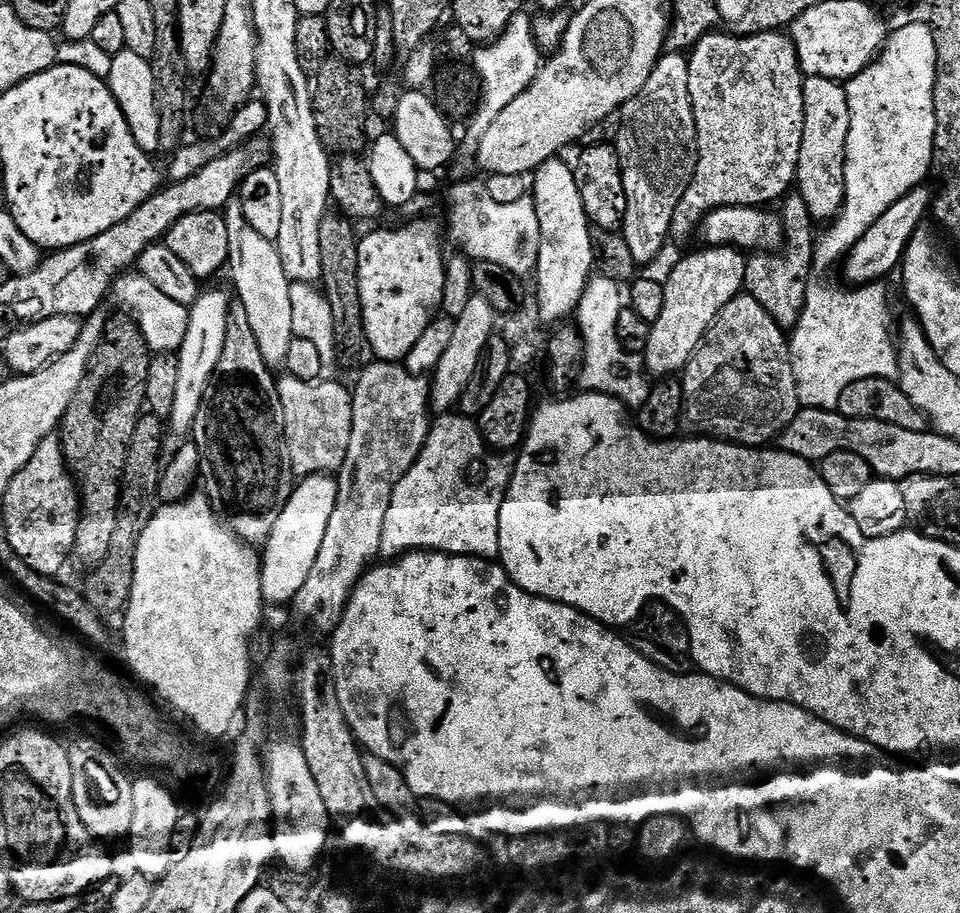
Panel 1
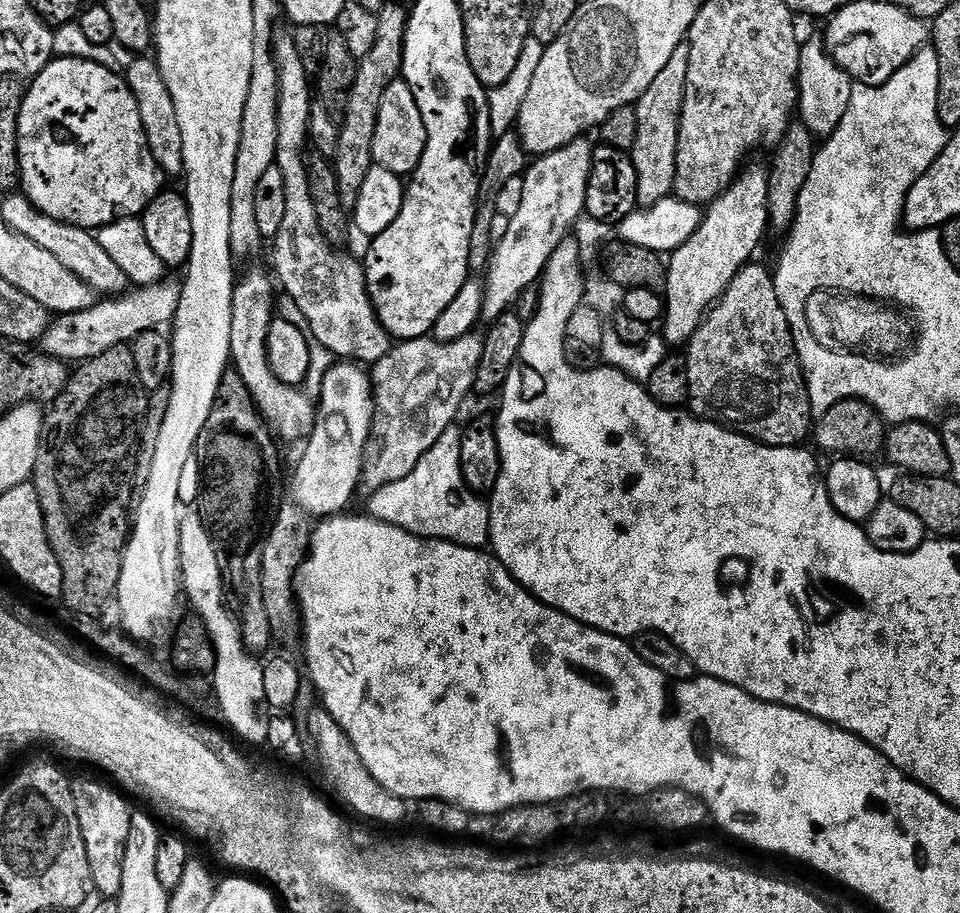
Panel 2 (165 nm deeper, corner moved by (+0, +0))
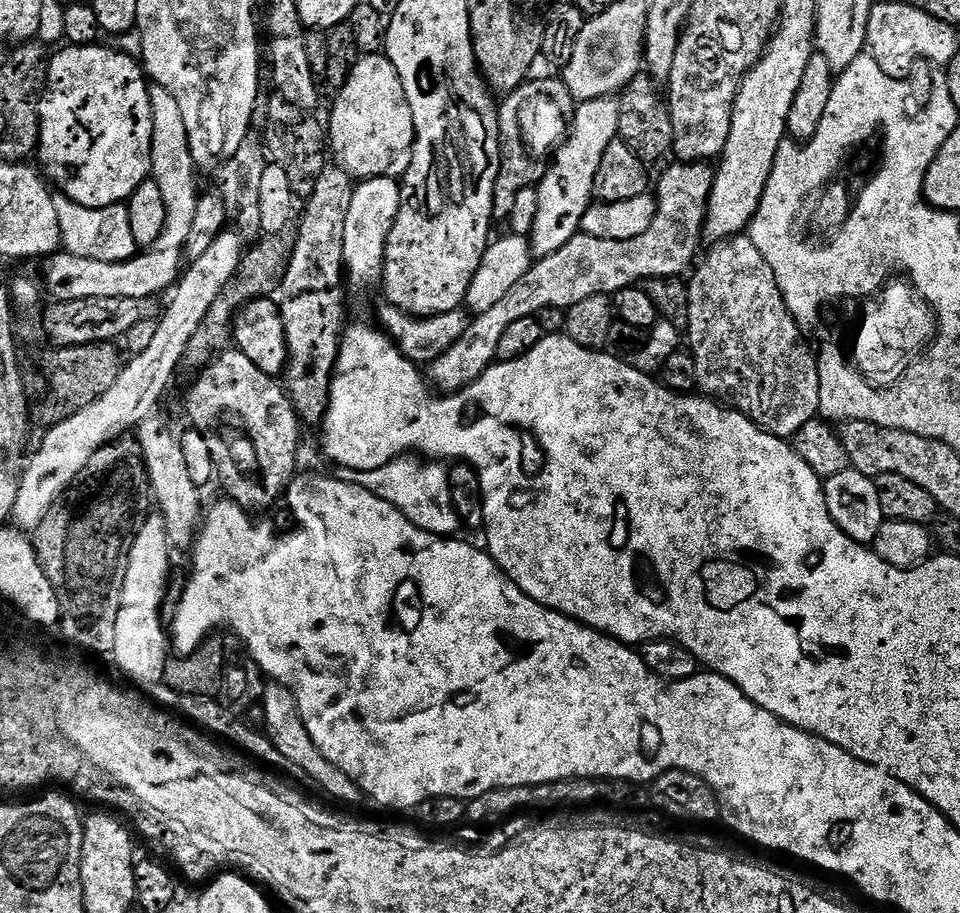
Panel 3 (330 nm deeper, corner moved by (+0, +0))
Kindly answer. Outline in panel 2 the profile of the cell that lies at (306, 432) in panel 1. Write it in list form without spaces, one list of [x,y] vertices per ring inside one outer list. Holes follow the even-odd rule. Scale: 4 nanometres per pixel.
[[[262,266],[250,267],[237,281],[234,294],[234,310],[231,316],[231,363],[239,373],[243,384],[250,390],[261,413],[272,412],[279,437],[290,442],[307,439],[316,425],[318,411],[315,401],[303,389],[280,382],[269,366],[269,327],[274,319],[276,284],[271,273]]]

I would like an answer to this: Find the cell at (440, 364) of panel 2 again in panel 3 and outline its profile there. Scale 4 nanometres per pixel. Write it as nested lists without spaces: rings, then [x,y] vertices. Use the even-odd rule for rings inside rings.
[[[672,162],[661,174],[660,185],[654,188],[656,217],[646,234],[633,240],[604,240],[577,234],[566,242],[566,246],[562,246],[562,250],[539,257],[522,282],[518,282],[518,286],[514,286],[502,302],[497,302],[491,310],[479,313],[469,323],[466,334],[462,334],[462,338],[458,338],[458,342],[442,354],[442,358],[431,364],[431,387],[437,393],[451,394],[461,392],[478,380],[496,360],[498,338],[502,338],[506,326],[511,326],[518,318],[544,314],[547,308],[566,310],[574,306],[574,302],[582,302],[591,296],[615,294],[645,280],[683,277],[693,267],[697,259],[696,251],[702,245],[713,179],[713,169],[707,163]]]

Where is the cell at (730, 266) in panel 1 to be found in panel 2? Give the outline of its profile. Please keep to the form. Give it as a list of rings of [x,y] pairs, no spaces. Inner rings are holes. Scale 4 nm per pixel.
[[[749,163],[737,175],[729,188],[718,199],[707,205],[706,211],[700,217],[698,230],[694,230],[694,234],[690,234],[690,238],[686,238],[686,242],[682,246],[678,246],[678,250],[671,253],[670,259],[667,261],[668,285],[662,293],[664,297],[662,335],[669,346],[687,345],[688,341],[692,339],[692,335],[700,328],[700,324],[708,315],[712,305],[727,290],[732,279],[744,269],[744,265],[753,259],[752,251],[759,246],[764,231],[769,231],[768,168],[765,165],[751,164]]]

